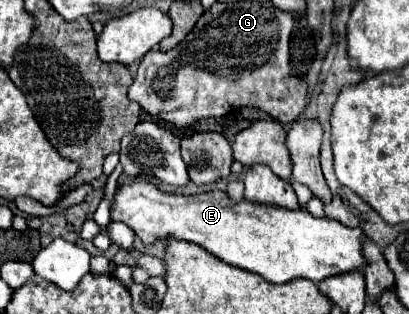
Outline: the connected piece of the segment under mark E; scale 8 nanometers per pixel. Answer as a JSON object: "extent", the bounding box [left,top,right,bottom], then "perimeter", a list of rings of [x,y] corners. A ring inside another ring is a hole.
{"extent":[111,180,365,284],"perimeter":[[[133,180],[113,194],[111,220],[125,222],[143,244],[155,240],[185,240],[203,246],[219,260],[263,276],[273,284],[285,284],[295,278],[307,278],[319,284],[327,276],[365,268],[361,254],[363,232],[347,228],[337,220],[315,218],[307,210],[253,204],[249,200],[233,202],[229,194],[211,190],[195,196],[167,194],[147,180]]]}

